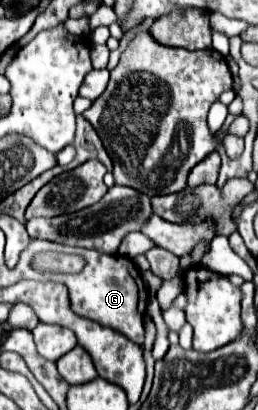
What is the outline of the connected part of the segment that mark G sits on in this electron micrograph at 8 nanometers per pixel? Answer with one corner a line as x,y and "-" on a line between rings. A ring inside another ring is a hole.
30,240
30,244
22,250
22,256
16,264
16,270
22,274
22,278
34,278
34,280
50,280
50,282
62,282
68,288
70,308
88,320
94,320
102,326
108,326
120,334
124,334
134,344
144,344
144,312
146,312
146,292
142,292
142,280
138,270
128,258
122,256
110,256
102,254
98,250
88,248
74,248
74,246
62,246
58,242
46,242
46,240
-
54,250
54,252
66,252
66,254
80,254
86,260
86,266
78,274
40,274
30,268
30,260
36,252

